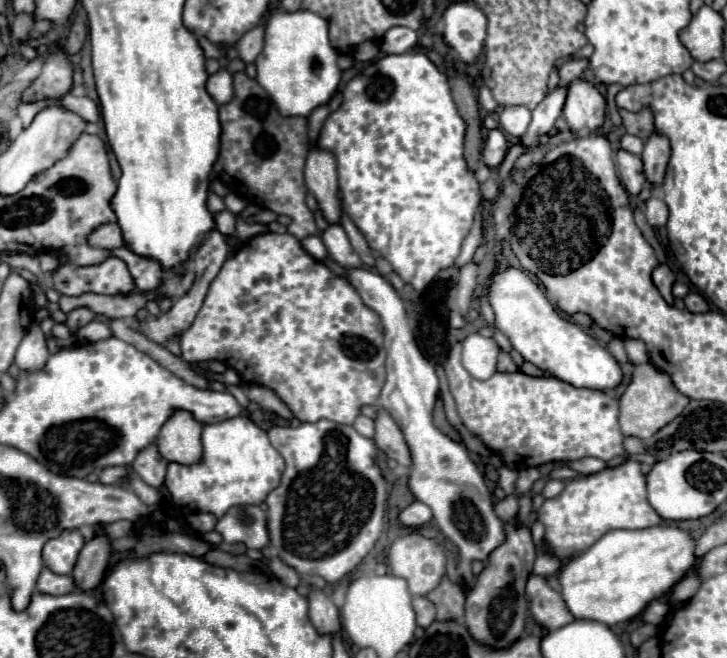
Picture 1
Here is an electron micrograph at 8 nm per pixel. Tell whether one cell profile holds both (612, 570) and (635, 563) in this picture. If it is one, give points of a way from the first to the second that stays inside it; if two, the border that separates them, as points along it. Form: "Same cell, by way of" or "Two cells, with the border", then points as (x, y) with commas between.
Same cell, by way of (622, 565)

